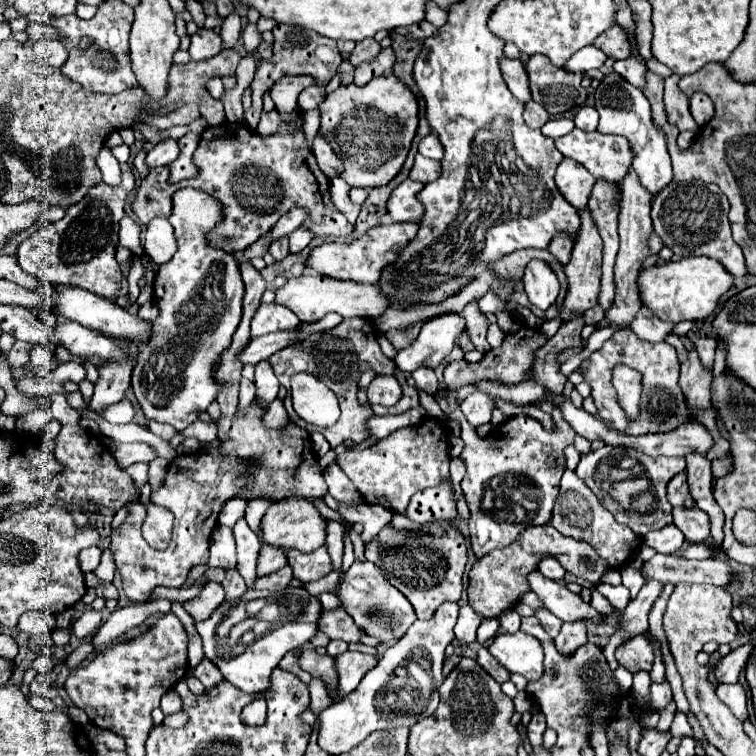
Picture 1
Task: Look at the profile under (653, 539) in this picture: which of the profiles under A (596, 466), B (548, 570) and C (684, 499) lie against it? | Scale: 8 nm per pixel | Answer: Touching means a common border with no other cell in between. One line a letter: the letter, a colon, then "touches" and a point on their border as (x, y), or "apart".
A: touches (656, 529)
B: apart
C: apart

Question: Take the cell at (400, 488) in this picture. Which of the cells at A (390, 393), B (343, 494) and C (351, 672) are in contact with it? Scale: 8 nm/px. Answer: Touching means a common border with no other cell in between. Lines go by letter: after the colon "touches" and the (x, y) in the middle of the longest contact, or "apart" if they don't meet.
A: apart
B: touches (351, 481)
C: apart

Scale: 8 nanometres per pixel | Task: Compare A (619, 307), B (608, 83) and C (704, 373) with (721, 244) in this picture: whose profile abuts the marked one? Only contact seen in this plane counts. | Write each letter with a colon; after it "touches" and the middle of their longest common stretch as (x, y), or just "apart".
A: touches (650, 215)
B: touches (663, 188)
C: apart

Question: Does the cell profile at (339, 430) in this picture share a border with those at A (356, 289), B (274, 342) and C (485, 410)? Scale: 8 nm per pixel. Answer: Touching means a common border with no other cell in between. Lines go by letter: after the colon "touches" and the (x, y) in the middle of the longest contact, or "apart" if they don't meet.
A: touches (359, 316)
B: touches (284, 348)
C: apart

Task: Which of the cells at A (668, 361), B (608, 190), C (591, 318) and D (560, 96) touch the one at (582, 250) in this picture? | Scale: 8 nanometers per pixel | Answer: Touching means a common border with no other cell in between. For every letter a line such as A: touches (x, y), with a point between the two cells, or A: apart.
A: apart
B: touches (601, 252)
C: touches (588, 308)
D: apart

